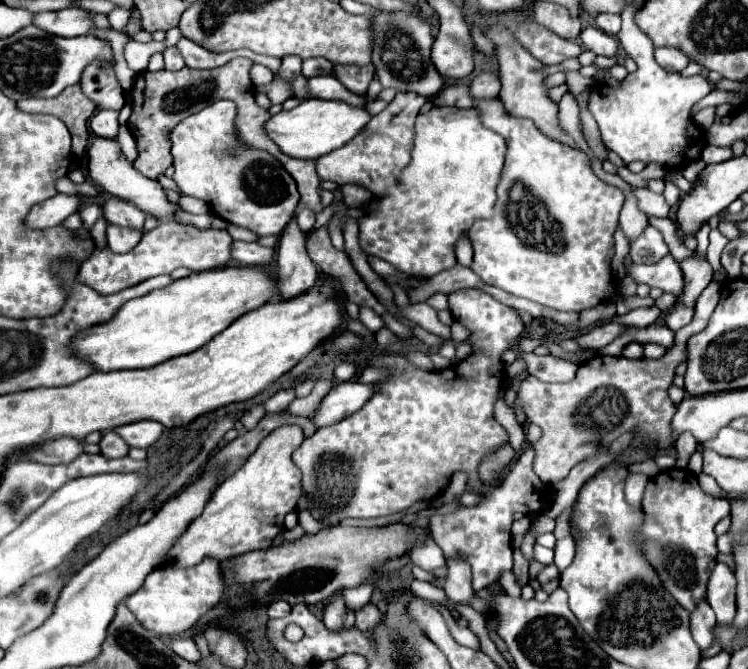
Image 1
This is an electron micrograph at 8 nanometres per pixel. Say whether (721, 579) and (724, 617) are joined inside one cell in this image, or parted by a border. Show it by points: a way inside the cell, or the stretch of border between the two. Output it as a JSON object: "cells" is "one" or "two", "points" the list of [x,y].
{"cells":"one","points":[[714,589]]}

